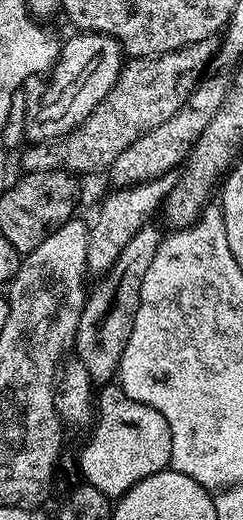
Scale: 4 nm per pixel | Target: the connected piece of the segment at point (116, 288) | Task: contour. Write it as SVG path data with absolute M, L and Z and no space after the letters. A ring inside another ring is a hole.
M153 223L139 227L131 243L123 247L123 255L119 255L119 259L115 259L115 263L100 278L99 289L86 300L73 344L77 353L76 360L94 383L109 383L118 376L123 351L127 347L127 339L131 335L139 307L143 275L147 275L147 267L151 267L151 259L155 259L162 240L163 233Z

